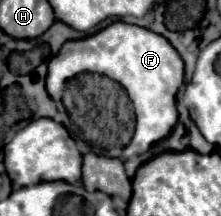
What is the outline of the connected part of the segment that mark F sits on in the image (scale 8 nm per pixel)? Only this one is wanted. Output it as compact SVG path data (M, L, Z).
M115 20L92 36L66 42L60 52L50 59L46 78L46 90L52 100L60 106L60 110L64 82L80 72L98 72L120 82L134 104L136 132L132 142L124 148L122 160L128 160L136 154L144 154L152 144L172 132L174 124L178 121L176 95L180 84L184 82L184 62L178 52L170 46L170 42L166 42L166 38L162 38L160 34Z

